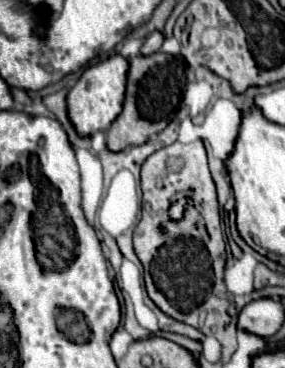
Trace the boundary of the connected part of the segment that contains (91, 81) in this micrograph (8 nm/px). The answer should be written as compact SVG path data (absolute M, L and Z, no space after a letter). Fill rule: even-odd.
M123 55L107 57L101 63L89 65L75 87L69 89L67 105L69 105L69 119L75 125L79 135L93 135L95 131L105 131L115 121L115 117L121 113L123 97L125 97L125 83L127 83L127 71L129 63Z

